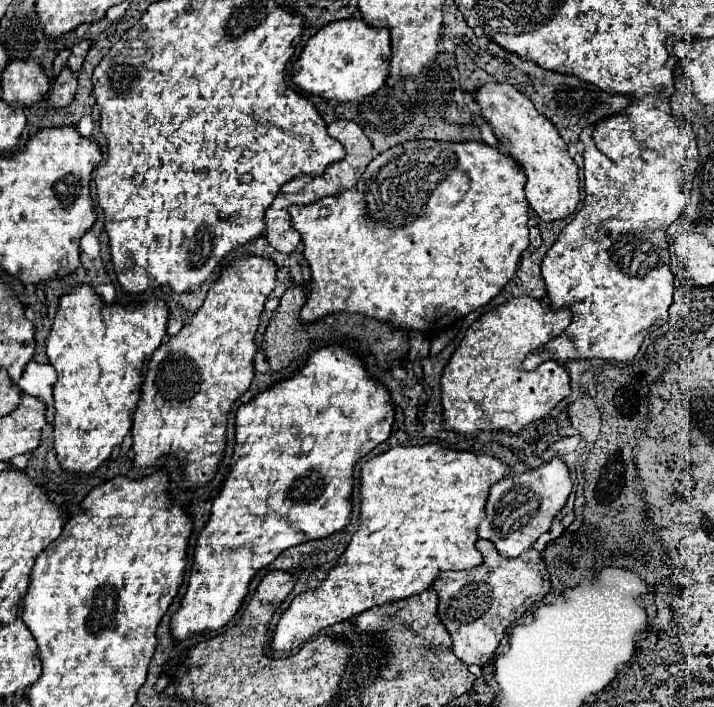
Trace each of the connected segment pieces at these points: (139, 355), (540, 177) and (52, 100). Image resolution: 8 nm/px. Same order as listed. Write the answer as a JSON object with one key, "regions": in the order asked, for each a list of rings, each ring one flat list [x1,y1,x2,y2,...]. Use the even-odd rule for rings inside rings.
{"regions":[[[79,285,59,301,53,329,45,341,49,363,57,371,57,383,53,387,55,397,55,453,59,465,69,473,93,473,113,453,117,445,131,431,131,415,140,399,141,383,147,373,153,351,165,337,169,309,161,299,153,299,141,305,103,305,99,295,89,285]],[[483,83,475,93,473,93,477,105,481,107,481,115,483,119,491,125,493,135,499,139,499,143,507,149,507,153,523,167,525,177,529,179,525,183,525,195,529,205,535,209,535,213,543,219,543,221,555,221,555,219,563,219,569,213,575,211,577,203,579,203,579,177,577,177,577,165,575,161,569,157,567,153,567,145,563,143,559,131,549,123,549,119,545,119,541,113,537,113,537,109,533,107,531,99,525,97,523,93,519,93,513,85,509,83]],[[63,67,63,71,59,73,59,77,55,79,51,93,49,93,49,105,55,109,67,107,73,97,75,97,75,89,77,89,77,77,69,67]]]}

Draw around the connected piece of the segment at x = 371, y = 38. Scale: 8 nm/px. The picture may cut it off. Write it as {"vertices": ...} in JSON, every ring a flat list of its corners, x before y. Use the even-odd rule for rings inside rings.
{"vertices":[[341,19,325,25,307,41,293,65,291,81,301,91,323,99,353,101,383,87,389,69,389,57,391,45,387,29,369,27,361,19]]}

